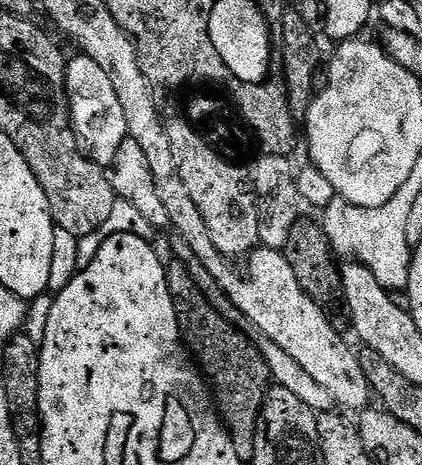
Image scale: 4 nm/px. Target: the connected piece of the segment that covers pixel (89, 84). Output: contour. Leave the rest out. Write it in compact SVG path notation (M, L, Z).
M83 54L67 61L68 99L72 110L72 126L82 145L83 151L101 166L115 165L116 155L125 140L129 139L126 110L123 109L112 73L101 61Z

